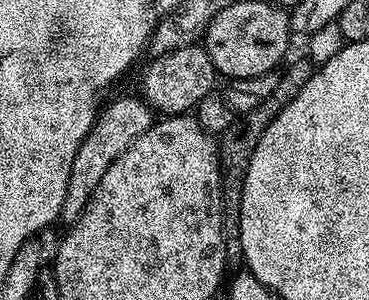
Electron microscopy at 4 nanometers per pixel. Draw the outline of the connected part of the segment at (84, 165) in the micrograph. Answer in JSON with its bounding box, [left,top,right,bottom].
[61,96,152,224]

